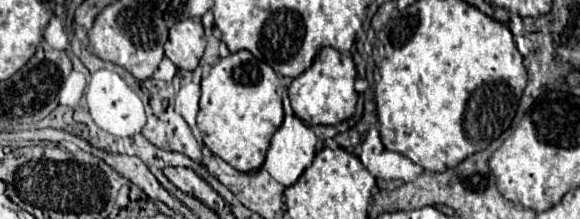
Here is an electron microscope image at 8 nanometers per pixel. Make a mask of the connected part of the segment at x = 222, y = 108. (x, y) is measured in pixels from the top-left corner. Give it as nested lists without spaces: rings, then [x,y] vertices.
[[[240,50],[226,58],[220,58],[210,76],[202,80],[198,130],[204,144],[212,154],[220,156],[226,164],[240,172],[258,170],[264,164],[272,134],[280,128],[282,110],[282,86],[276,72],[262,60],[254,58],[248,50]]]

